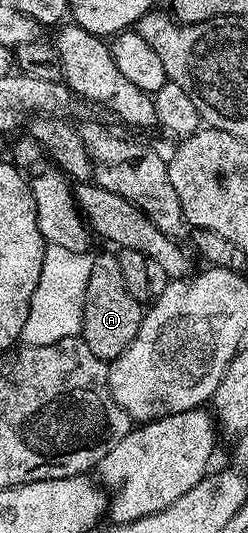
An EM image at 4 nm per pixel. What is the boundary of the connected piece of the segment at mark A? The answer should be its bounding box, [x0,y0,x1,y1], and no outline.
[80,254,144,360]

